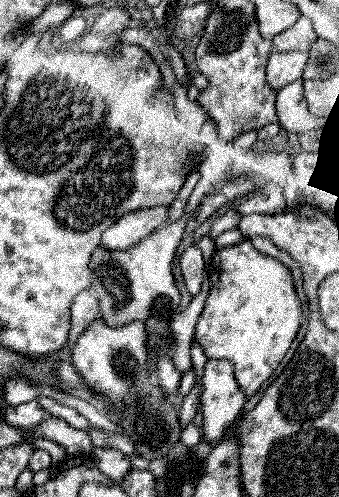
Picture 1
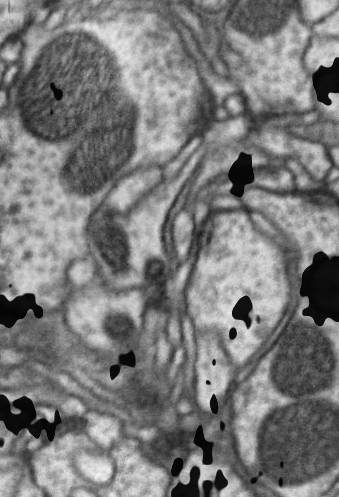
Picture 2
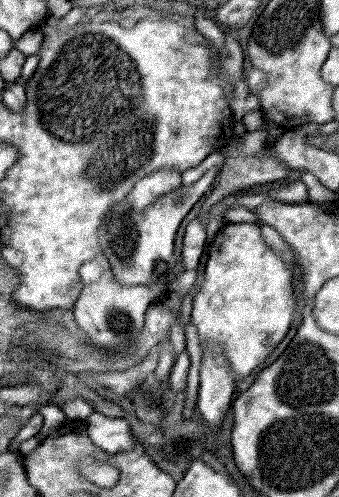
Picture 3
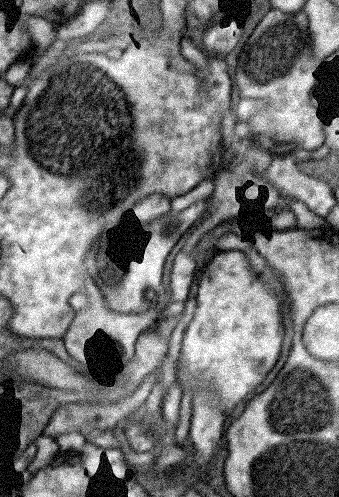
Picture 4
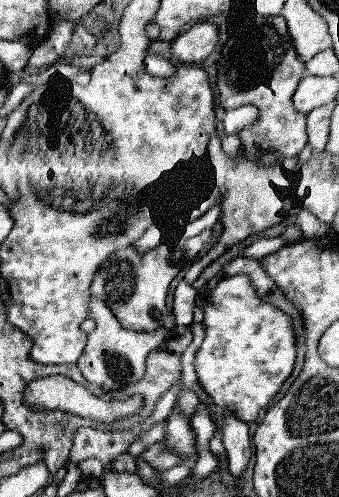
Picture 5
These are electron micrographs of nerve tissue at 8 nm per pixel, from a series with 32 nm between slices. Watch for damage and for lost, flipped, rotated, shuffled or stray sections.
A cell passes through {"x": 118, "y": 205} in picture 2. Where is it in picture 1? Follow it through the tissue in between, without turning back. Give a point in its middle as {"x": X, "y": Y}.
{"x": 132, "y": 228}

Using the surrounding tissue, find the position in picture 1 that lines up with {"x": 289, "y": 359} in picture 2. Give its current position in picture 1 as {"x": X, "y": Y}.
{"x": 294, "y": 387}

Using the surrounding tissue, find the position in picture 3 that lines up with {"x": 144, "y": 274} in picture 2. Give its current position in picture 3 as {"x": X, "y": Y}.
{"x": 150, "y": 273}

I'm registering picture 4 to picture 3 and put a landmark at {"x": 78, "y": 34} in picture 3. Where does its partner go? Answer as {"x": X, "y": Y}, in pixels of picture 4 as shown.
{"x": 65, "y": 64}

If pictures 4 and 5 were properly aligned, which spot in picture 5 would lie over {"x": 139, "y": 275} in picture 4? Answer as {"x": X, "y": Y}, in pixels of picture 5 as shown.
{"x": 147, "y": 297}

